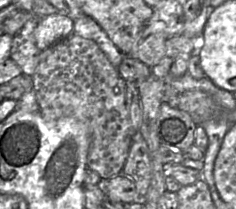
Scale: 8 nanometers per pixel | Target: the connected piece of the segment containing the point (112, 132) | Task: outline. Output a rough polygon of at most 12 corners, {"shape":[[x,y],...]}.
{"shape":[[72,33],[41,52],[39,112],[88,127],[87,167],[120,174],[134,141],[126,81]]}

